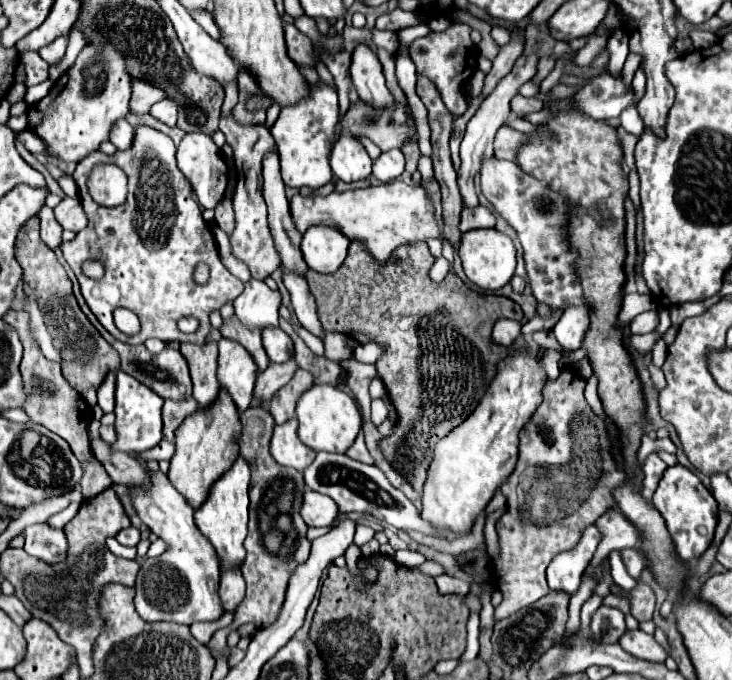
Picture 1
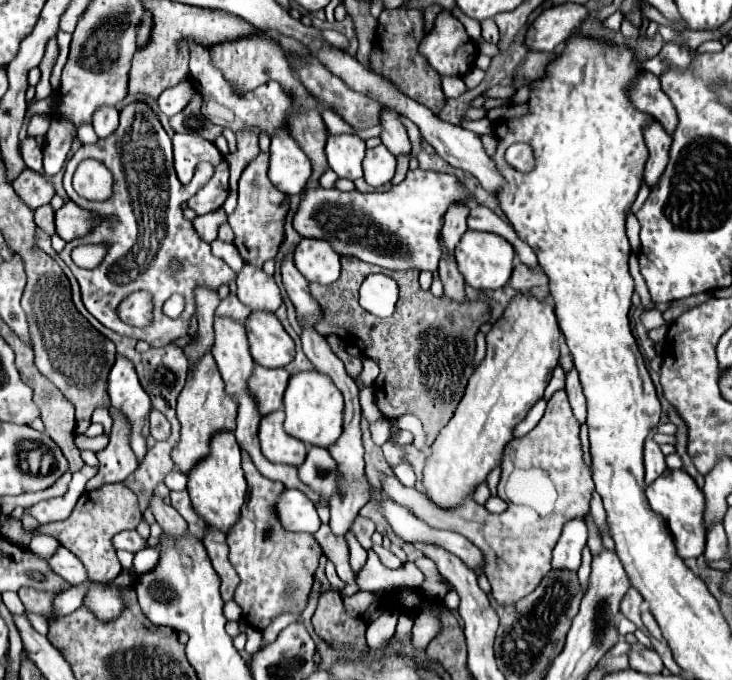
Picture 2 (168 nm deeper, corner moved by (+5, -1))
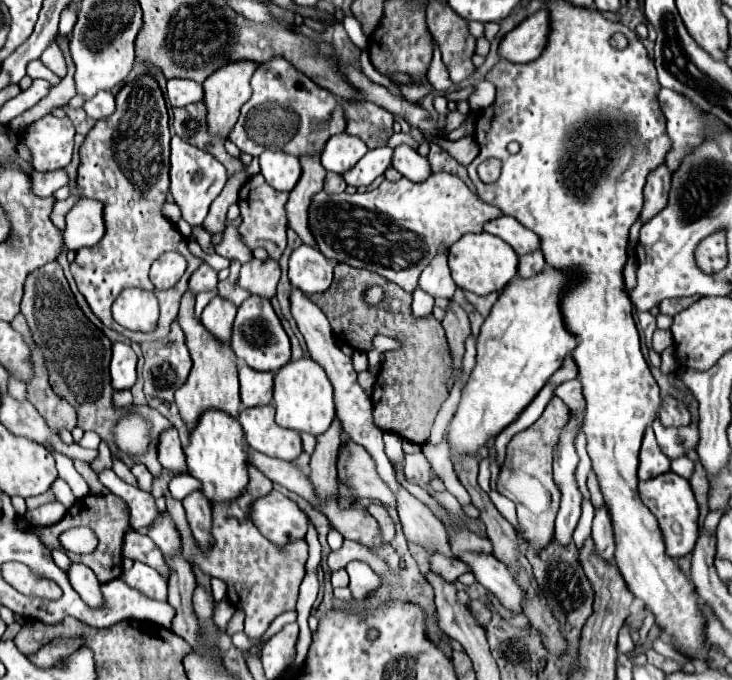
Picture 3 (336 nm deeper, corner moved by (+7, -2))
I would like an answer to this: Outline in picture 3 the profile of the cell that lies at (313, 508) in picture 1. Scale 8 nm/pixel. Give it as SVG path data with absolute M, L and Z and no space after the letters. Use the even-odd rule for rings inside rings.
M277 490L255 500L251 516L259 532L279 546L303 538L309 528L309 518L297 502Z

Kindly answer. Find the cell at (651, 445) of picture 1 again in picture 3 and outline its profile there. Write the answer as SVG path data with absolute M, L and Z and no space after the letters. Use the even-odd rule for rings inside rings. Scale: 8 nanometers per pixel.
M655 420L653 430L661 452L671 460L685 456L685 450L695 448L695 444L699 442L697 424L689 424L687 428L663 428L659 420Z

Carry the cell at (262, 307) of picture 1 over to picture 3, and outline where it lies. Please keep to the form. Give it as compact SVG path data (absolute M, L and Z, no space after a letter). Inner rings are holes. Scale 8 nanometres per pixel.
M251 258L249 262L245 262L241 266L241 274L239 274L237 284L243 290L247 290L249 294L271 300L277 294L279 276L281 276L281 270L279 270L279 264L275 260L261 262L257 258Z

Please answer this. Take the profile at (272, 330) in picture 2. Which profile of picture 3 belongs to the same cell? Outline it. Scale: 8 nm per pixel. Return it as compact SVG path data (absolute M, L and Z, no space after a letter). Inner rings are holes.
M249 296L241 308L237 310L235 326L233 326L233 338L231 338L231 348L241 358L247 366L253 370L267 370L267 372L277 372L291 360L291 344L289 336L285 334L273 306L269 300L263 300L259 296Z

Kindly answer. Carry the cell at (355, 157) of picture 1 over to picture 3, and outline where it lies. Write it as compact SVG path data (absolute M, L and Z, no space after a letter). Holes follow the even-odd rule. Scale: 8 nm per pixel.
M341 132L327 140L327 144L321 152L321 164L329 172L345 174L365 156L367 150L369 148L363 144L363 140Z

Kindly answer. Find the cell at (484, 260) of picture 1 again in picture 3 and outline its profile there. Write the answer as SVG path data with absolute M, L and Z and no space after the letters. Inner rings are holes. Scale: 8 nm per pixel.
M487 232L467 234L449 248L449 268L451 268L455 284L461 290L469 290L479 296L501 292L509 284L509 280L517 274L517 262L519 258L515 250L501 238Z

